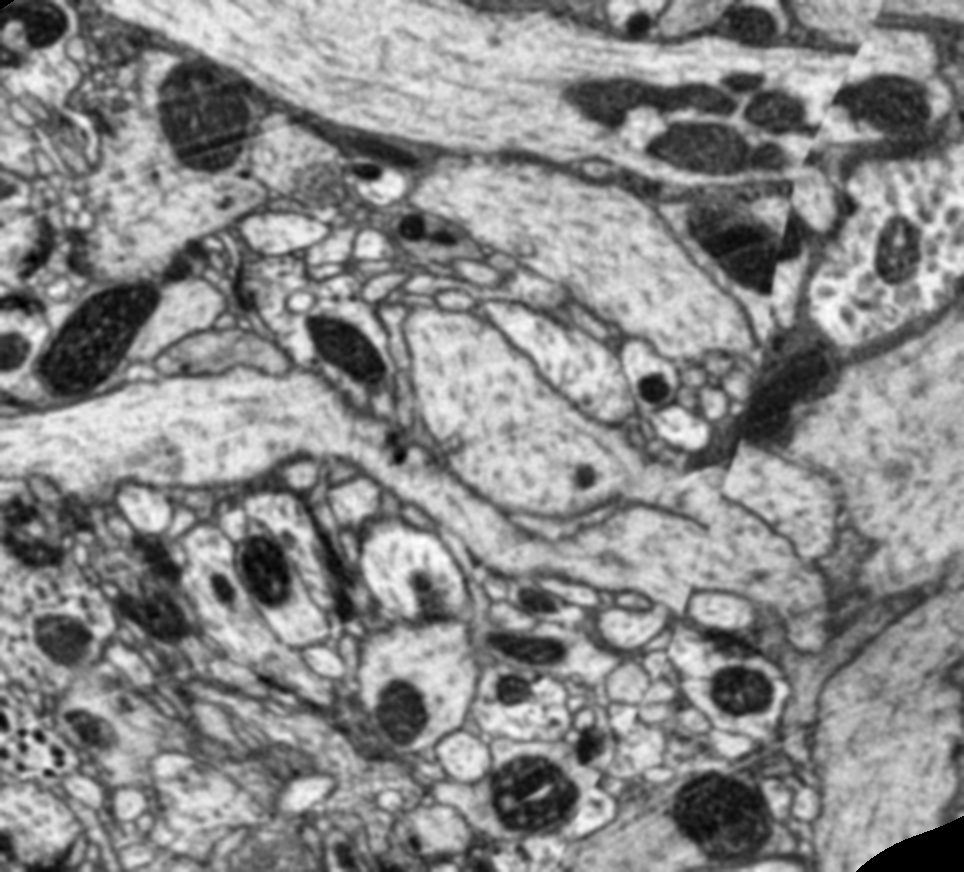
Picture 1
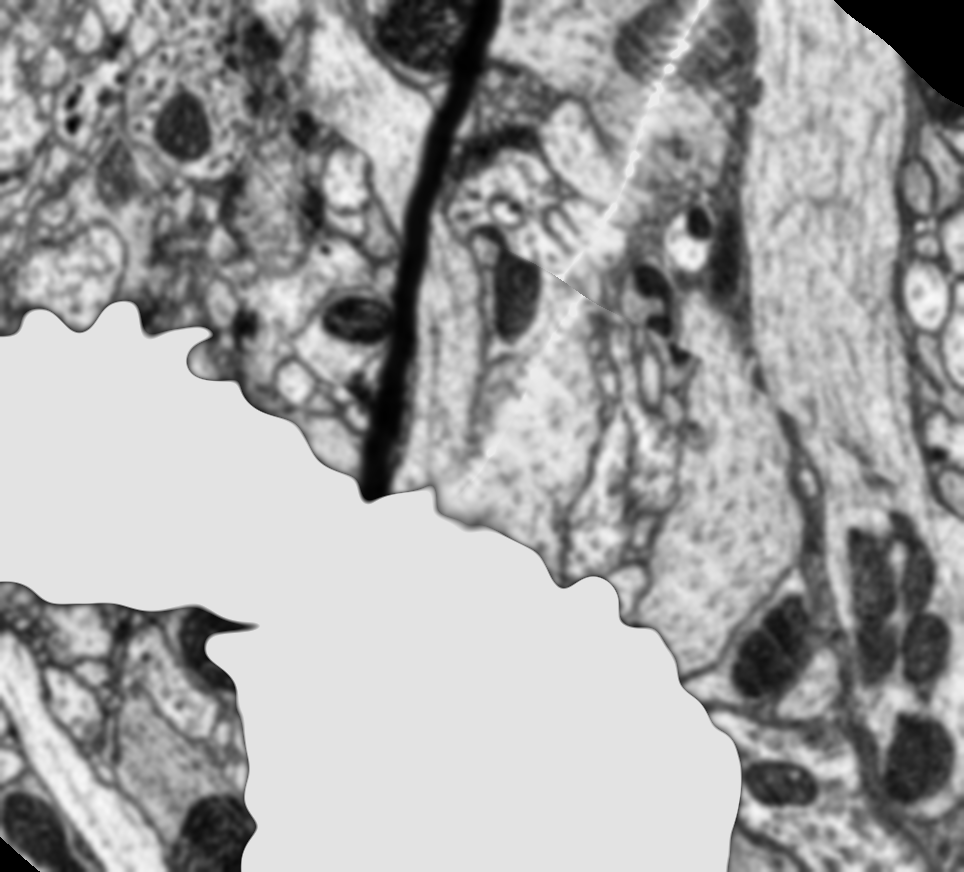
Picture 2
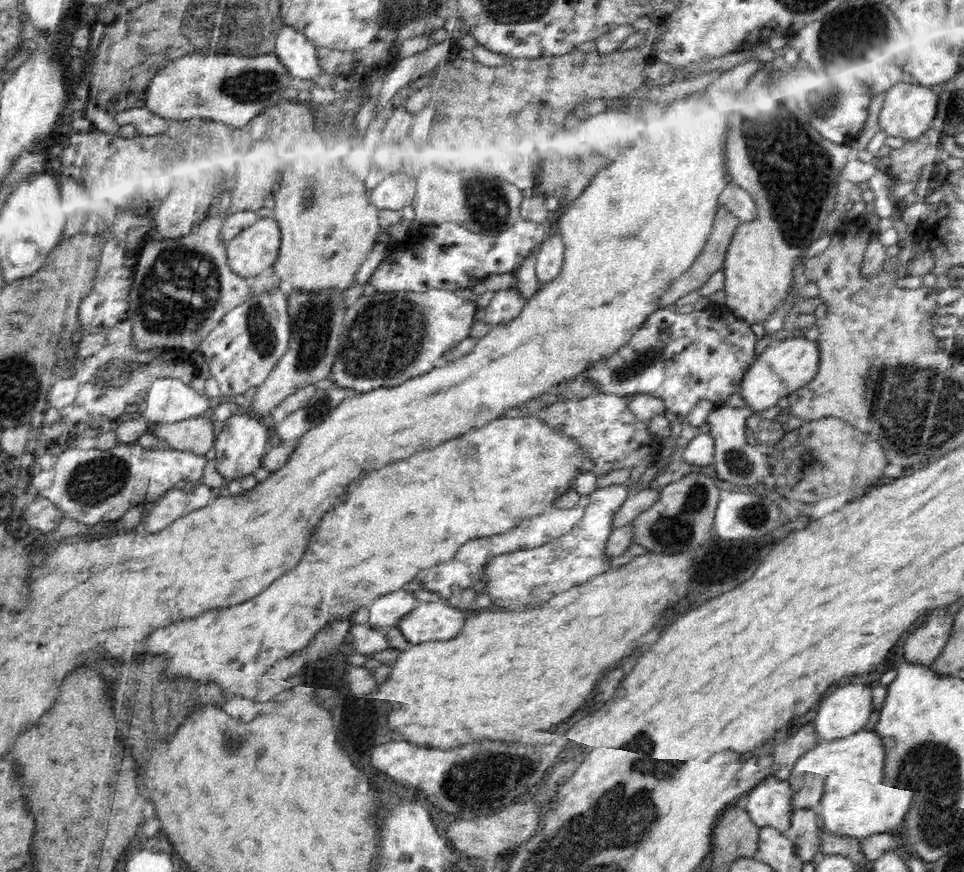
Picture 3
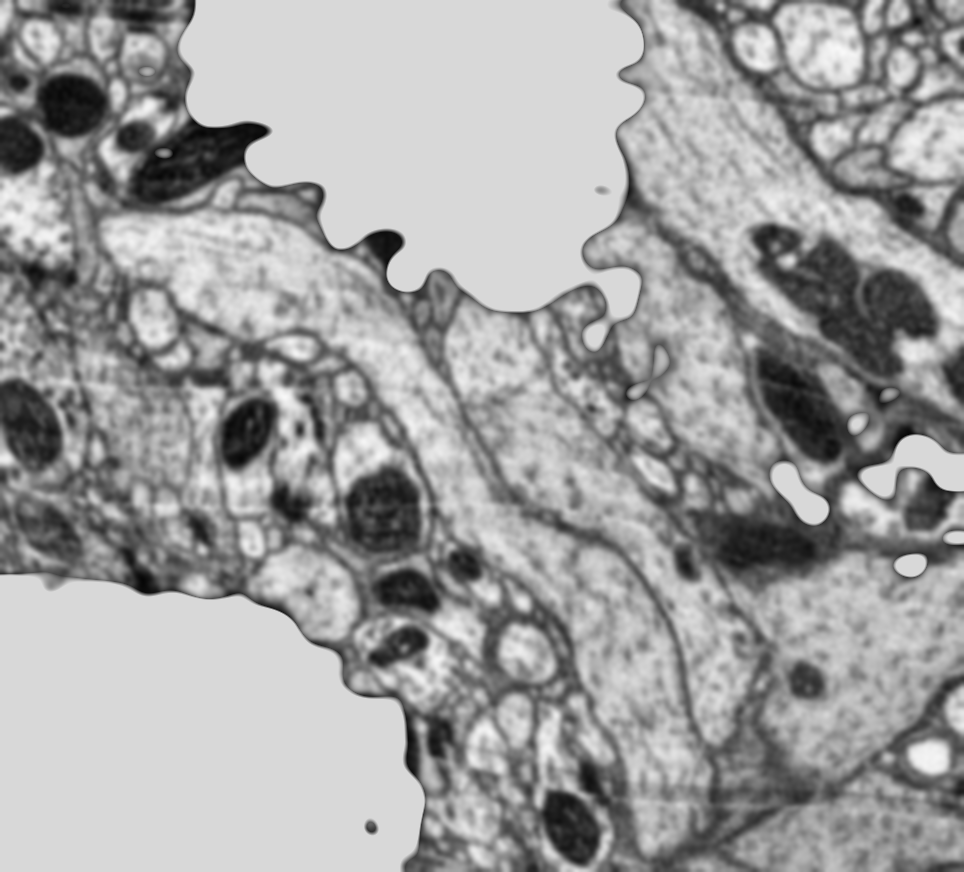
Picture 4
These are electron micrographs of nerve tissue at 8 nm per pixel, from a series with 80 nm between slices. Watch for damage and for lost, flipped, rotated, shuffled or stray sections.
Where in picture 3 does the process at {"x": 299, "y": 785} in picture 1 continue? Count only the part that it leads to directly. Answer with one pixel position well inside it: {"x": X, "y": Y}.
{"x": 298, "y": 55}

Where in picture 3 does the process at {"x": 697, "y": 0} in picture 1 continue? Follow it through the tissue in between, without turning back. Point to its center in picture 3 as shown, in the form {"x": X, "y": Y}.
{"x": 735, "y": 836}

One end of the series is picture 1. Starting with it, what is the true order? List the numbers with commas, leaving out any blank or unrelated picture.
1, 2, 4, 3

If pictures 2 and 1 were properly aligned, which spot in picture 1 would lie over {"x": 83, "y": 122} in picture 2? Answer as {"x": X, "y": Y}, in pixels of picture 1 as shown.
{"x": 42, "y": 746}

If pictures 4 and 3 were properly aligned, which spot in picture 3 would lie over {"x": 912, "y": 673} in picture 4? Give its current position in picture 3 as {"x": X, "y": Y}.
{"x": 234, "y": 846}

